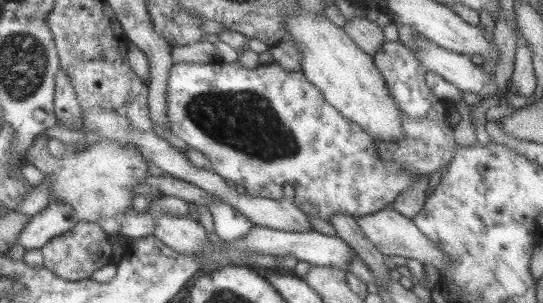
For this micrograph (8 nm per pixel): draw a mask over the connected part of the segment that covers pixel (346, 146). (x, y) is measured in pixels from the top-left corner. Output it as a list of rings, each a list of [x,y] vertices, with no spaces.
[[[217,60],[217,62],[209,62],[207,64],[177,63],[171,70],[167,98],[169,98],[173,133],[179,136],[189,147],[205,155],[213,165],[213,171],[225,177],[233,185],[243,189],[250,196],[283,199],[283,196],[285,196],[285,184],[290,184],[295,191],[295,206],[307,216],[317,217],[327,221],[329,217],[335,216],[335,213],[345,213],[354,217],[371,214],[385,208],[387,204],[393,203],[396,195],[406,190],[411,183],[426,178],[419,174],[413,176],[411,172],[405,172],[399,164],[395,164],[393,160],[381,158],[379,152],[377,152],[377,148],[373,144],[371,135],[359,128],[359,125],[355,124],[355,122],[343,118],[342,113],[335,110],[335,107],[326,101],[322,91],[314,83],[311,83],[301,70],[289,71],[275,62],[259,65],[255,69],[241,66],[237,61],[231,63]]]

